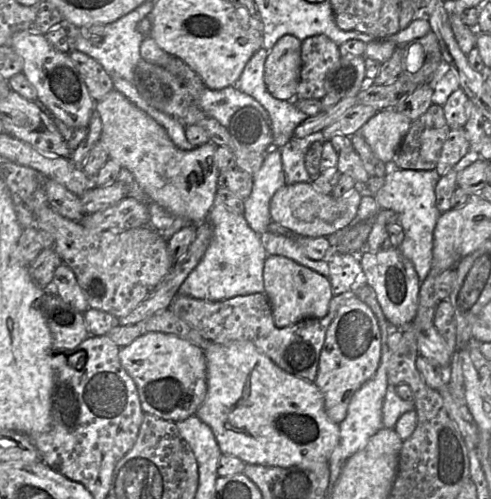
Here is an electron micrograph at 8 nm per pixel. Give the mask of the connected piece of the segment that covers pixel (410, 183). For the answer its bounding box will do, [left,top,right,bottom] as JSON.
[375,166,442,282]

